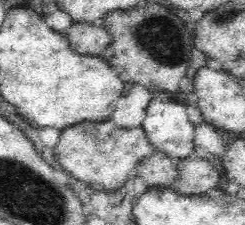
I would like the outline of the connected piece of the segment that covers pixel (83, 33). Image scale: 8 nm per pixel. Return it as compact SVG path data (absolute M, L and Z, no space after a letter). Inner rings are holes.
M74 23L67 30L67 41L73 51L79 55L99 56L111 43L111 35L100 23Z

